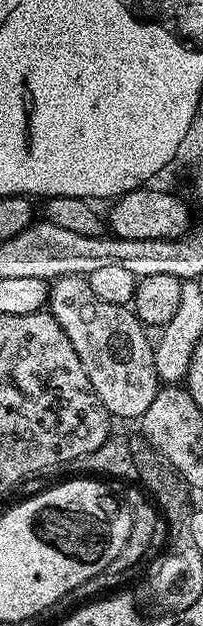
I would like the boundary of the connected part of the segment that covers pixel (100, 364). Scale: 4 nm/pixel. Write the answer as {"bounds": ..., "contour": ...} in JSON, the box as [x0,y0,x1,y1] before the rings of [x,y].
{"bounds":[48,275,161,419],"contour":[[[65,275],[50,284],[48,310],[60,327],[67,333],[72,348],[82,362],[83,371],[87,375],[92,388],[95,389],[100,403],[108,409],[110,416],[121,419],[139,419],[145,415],[147,408],[157,396],[161,388],[161,380],[156,371],[154,359],[155,350],[152,338],[149,339],[145,325],[138,321],[132,308],[128,306],[112,305],[102,301],[91,290],[91,285],[86,276]]]}

